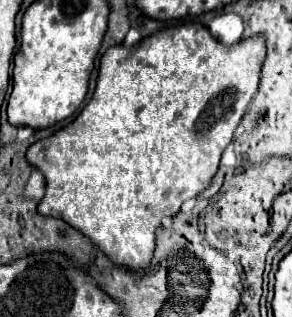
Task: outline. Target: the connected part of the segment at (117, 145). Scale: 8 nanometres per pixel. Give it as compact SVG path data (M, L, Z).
M184 23L184 25L176 25L176 27L168 27L162 29L146 39L142 39L138 45L134 47L124 47L124 45L116 45L110 47L102 57L100 57L100 69L98 69L98 81L96 81L96 89L92 99L88 101L88 105L80 111L80 115L66 125L64 129L56 131L52 137L36 141L34 145L30 145L30 149L26 151L26 161L36 167L44 179L46 179L46 193L42 197L42 201L38 203L38 213L40 215L50 215L56 219L66 221L70 227L74 227L76 231L80 231L82 235L86 235L92 243L98 245L98 249L102 253L106 253L106 257L126 269L138 271L138 269L146 269L152 261L152 253L154 253L154 233L160 227L162 217L172 217L180 211L180 205L192 197L196 197L198 193L202 193L210 179L216 175L218 171L218 163L222 157L222 151L228 147L228 143L232 141L234 129L238 127L248 103L252 101L254 93L258 91L258 79L260 79L260 65L264 61L264 37L252 37L246 41L240 41L236 45L220 45L210 31L200 25L200 23Z

